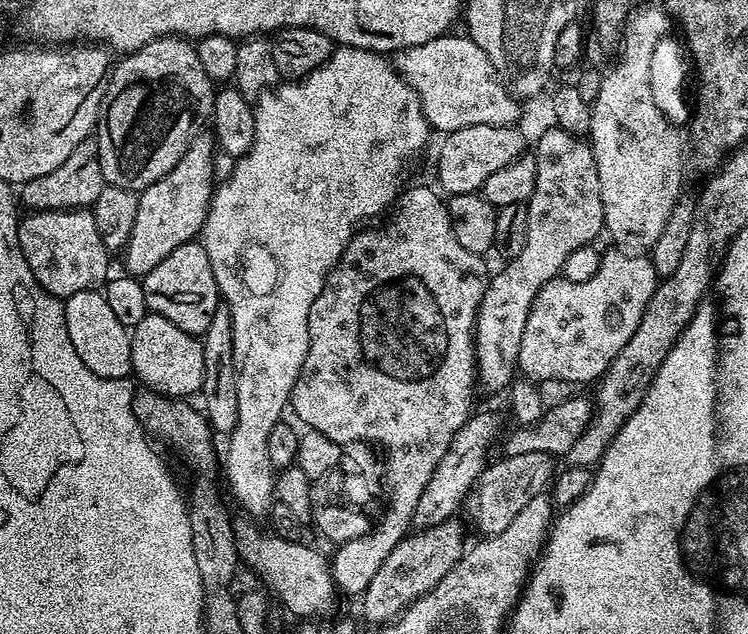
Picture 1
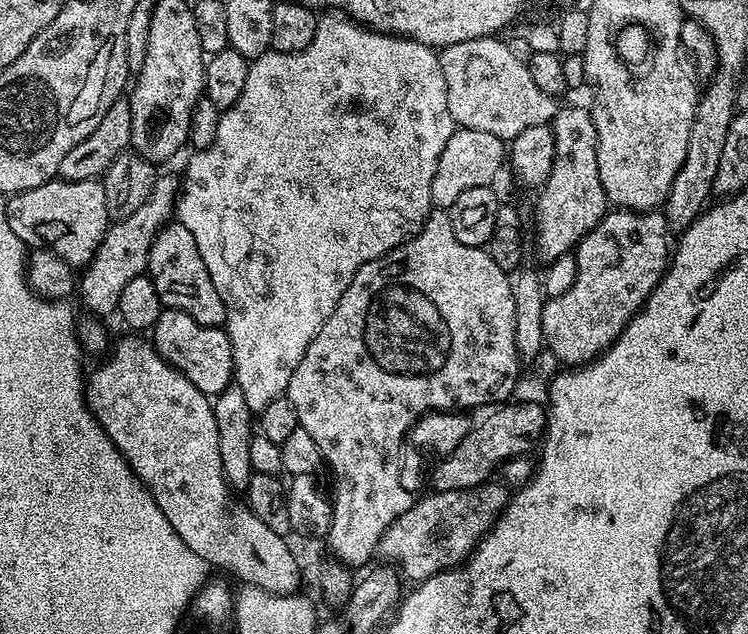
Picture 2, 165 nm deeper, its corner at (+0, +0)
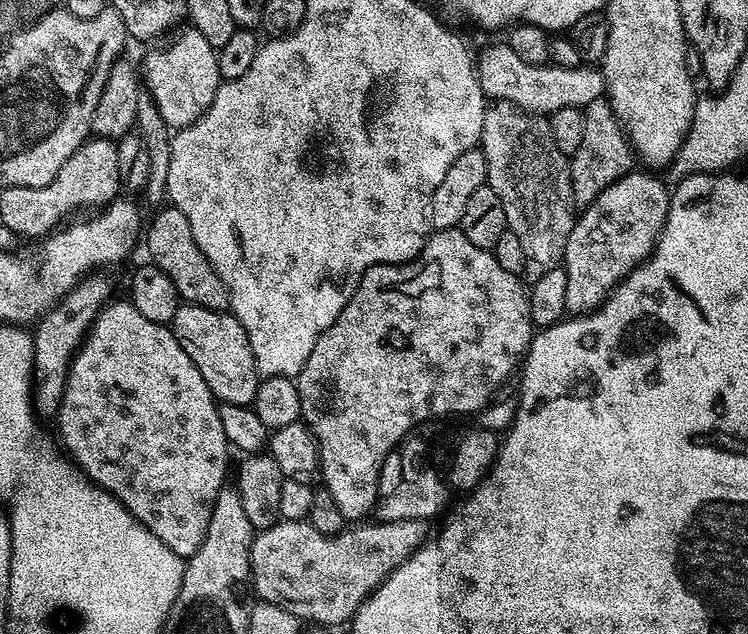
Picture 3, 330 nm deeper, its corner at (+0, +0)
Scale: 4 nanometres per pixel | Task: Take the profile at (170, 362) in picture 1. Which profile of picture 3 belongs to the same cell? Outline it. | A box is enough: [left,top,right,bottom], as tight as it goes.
[170,303,258,405]

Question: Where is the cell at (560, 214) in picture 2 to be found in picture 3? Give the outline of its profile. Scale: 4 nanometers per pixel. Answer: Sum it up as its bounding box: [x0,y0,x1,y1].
[568,98,634,206]

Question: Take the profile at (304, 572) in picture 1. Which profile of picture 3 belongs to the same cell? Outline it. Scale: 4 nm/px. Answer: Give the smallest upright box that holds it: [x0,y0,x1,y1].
[54,298,230,558]

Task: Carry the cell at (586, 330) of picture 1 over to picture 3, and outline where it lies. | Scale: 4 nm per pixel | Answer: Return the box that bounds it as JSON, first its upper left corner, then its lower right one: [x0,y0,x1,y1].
[562,170,670,313]

